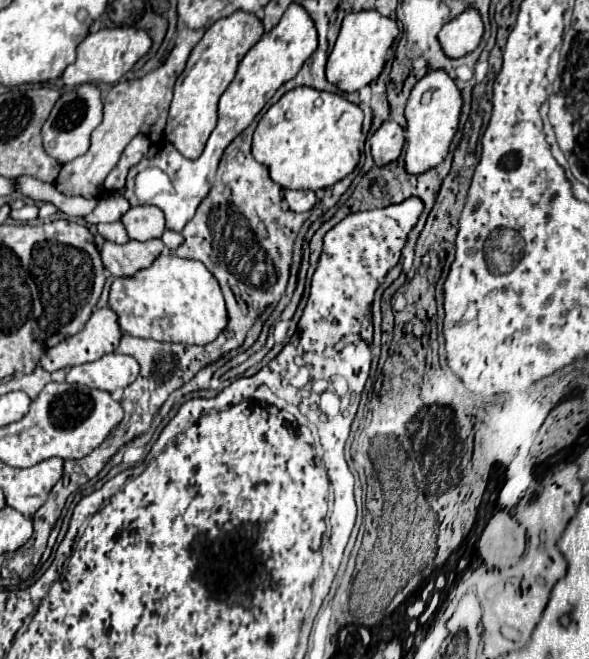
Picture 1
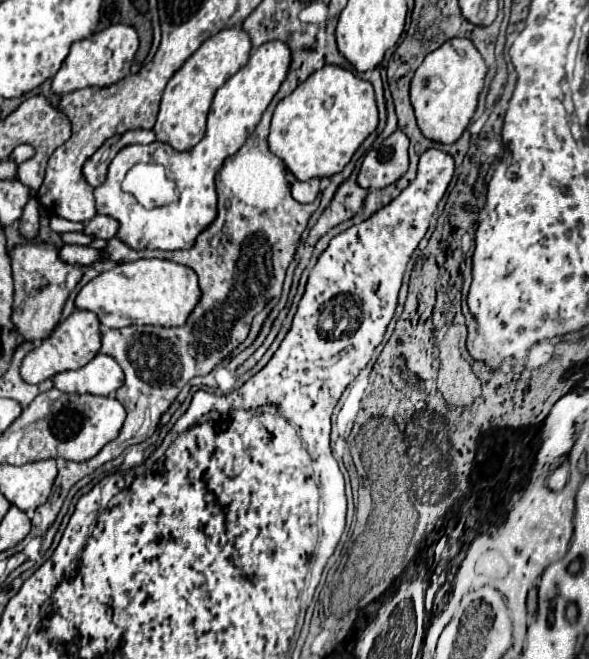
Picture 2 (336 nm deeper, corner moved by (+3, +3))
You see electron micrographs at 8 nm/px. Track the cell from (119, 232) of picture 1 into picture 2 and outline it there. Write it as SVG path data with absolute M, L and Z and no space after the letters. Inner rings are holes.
M69 232L69 234L63 234L63 240L65 244L91 244L93 236L87 236L83 232Z

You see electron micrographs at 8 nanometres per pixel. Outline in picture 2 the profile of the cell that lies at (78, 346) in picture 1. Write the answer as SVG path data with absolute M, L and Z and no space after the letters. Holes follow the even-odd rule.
M75 310L63 324L59 324L53 332L53 336L39 342L33 352L29 352L21 364L21 376L29 384L39 384L47 378L53 378L59 372L65 370L77 370L89 364L101 348L101 330L99 330L99 318L89 310Z

